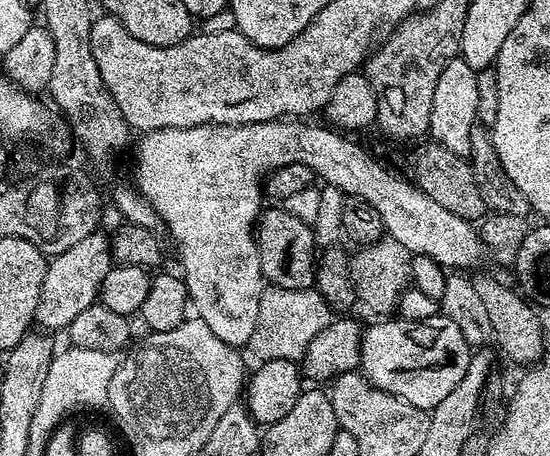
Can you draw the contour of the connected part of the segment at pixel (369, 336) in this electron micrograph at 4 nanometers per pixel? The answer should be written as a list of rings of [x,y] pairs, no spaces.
[[[439,313],[435,317],[426,317],[424,321],[385,317],[377,321],[374,327],[364,328],[359,371],[372,387],[383,389],[429,413],[435,405],[439,405],[439,401],[444,401],[453,392],[459,381],[463,381],[463,373],[467,373],[470,358],[471,348],[463,337],[463,329],[459,329],[459,325],[455,325],[455,321],[451,321],[445,315]]]

